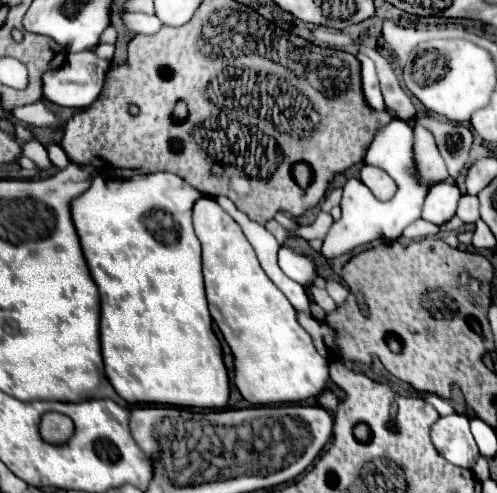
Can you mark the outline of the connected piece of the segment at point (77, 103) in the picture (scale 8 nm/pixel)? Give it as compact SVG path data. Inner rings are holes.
M92 50L78 52L78 54L68 54L64 66L44 74L44 78L42 78L42 82L44 82L44 98L58 104L58 106L86 108L100 96L100 92L104 88L108 68L110 68L110 60L98 58Z

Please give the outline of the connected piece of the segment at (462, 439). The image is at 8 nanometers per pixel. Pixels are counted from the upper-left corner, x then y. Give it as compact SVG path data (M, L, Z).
M462 414L440 418L432 428L432 442L436 442L440 454L460 468L472 468L480 456L478 446L468 428L468 420Z

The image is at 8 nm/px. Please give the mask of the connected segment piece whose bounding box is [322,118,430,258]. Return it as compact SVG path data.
M396 118L396 120L392 120L392 124L384 126L376 134L376 140L372 140L364 162L384 168L396 180L398 192L392 200L380 202L368 192L368 188L364 188L364 184L360 180L354 180L354 178L348 180L344 184L344 194L342 194L342 204L340 204L342 218L332 224L332 228L328 230L328 234L324 238L324 246L322 246L324 258L338 258L338 256L354 250L356 246L368 244L376 238L396 240L396 238L400 238L402 230L408 224L412 224L414 220L418 220L422 214L422 204L424 204L424 198L430 190L430 184L424 184L416 172L414 126L412 124Z

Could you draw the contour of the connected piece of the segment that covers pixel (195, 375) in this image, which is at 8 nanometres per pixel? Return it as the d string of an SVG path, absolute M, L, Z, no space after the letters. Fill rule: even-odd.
M170 172L134 174L130 180L92 178L92 186L72 202L72 218L90 274L100 290L100 340L106 376L128 404L170 404L224 408L230 396L222 346L212 328L202 274L202 248L192 228L192 206L202 192Z

